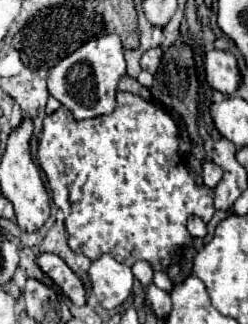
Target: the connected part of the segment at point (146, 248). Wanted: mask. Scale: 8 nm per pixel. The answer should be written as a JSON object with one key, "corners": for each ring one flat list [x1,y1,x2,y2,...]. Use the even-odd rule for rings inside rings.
{"corners":[[119,91,117,93,117,109,111,113,111,115,103,115,103,117,95,117,95,119,85,119,85,121,77,121,73,117,73,113,67,109,67,107,59,107,53,115,47,115,45,121,43,121,43,137,39,141,39,151,37,151,37,161,41,165,41,169,45,171,47,175,47,183,51,187,51,193,53,193,53,201,55,205,63,211,65,215,65,227,67,227,67,233,69,233,69,247,75,251,75,253,83,253,85,257,89,257,91,261,99,259,101,255,109,253,111,257,115,257,119,263,127,265,127,267,133,267,137,261,147,261,153,271,165,271,179,263,179,251,183,247,189,247,193,243,193,237,189,235,185,223,191,215,197,215,201,217,203,221,211,221,213,213,215,213,215,207,213,207,213,189,209,187,203,187,199,189,195,185,195,179,193,175,189,173,188,167,183,165,179,153,177,153,177,143,179,143,179,131,177,131,177,125,175,121,171,119,169,113,165,113,159,105,151,103,151,101,145,101,143,97,139,95,133,95,133,93,123,93]]}

